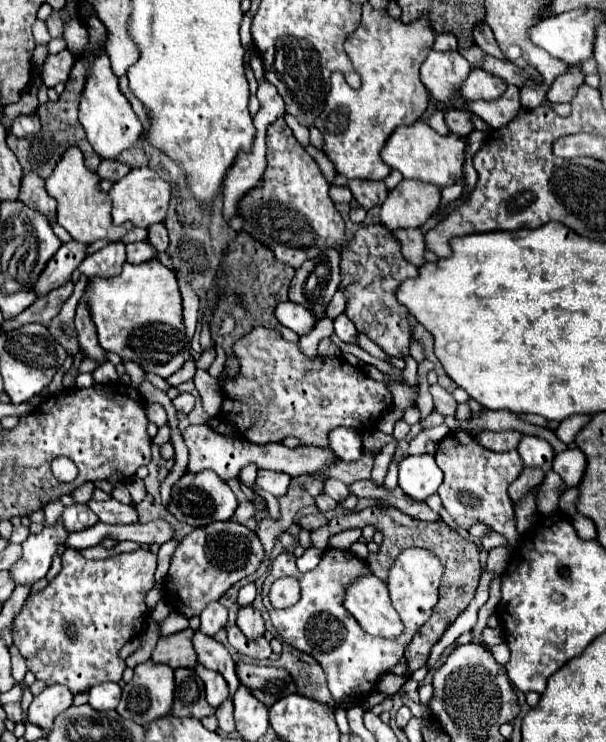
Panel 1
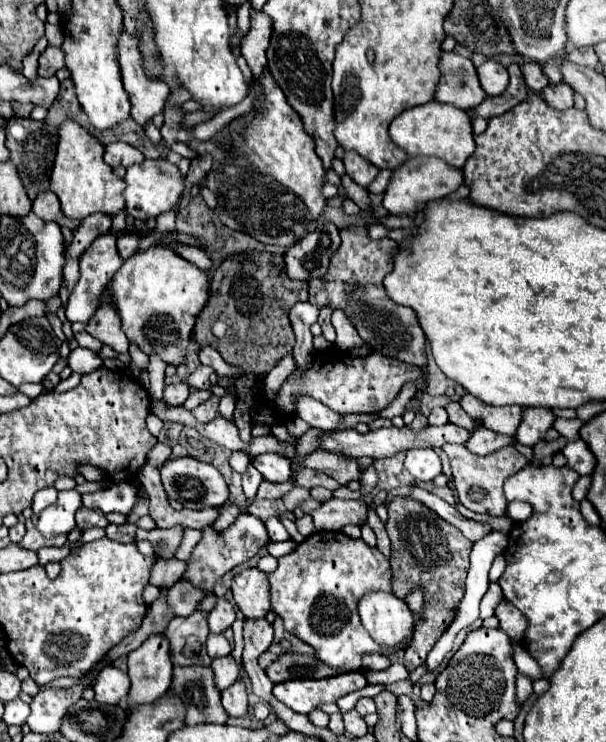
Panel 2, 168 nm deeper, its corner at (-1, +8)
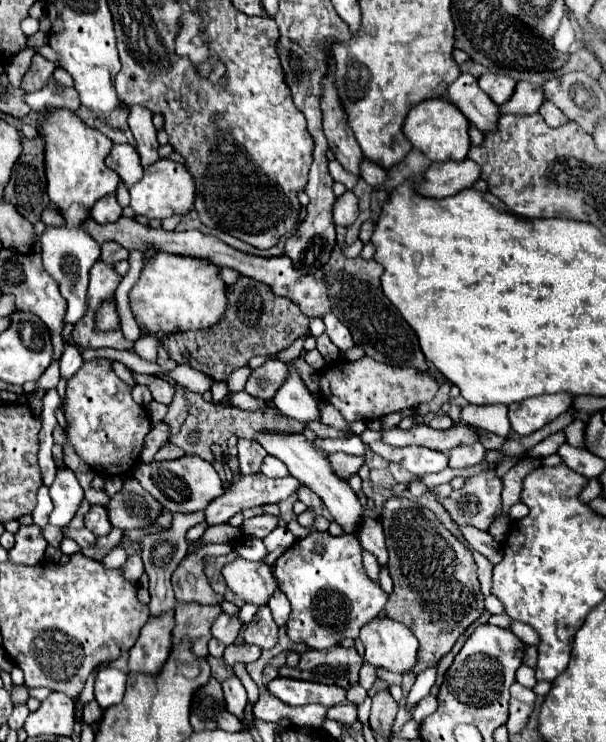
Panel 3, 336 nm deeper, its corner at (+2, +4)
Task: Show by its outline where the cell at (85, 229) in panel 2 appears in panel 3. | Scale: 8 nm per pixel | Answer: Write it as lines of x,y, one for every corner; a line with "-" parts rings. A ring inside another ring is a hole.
116,194
102,198
100,202
96,202
96,206
92,206
90,210
90,218
96,220
98,224
108,224
108,222
116,222
122,216
122,208
116,202

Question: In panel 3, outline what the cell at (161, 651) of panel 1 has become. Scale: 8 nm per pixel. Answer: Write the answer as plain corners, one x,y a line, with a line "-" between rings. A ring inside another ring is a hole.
176,604
176,628
172,632
174,646
186,634
188,624
192,622
192,652
198,658
208,658
208,640
212,638
210,626
220,614
220,606
202,606
202,604

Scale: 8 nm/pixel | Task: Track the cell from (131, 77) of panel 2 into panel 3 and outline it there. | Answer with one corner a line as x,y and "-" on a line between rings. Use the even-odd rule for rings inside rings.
128,106
128,126
136,138
136,150
140,154
142,166
154,164
158,160
158,142
156,128
152,124
152,112
146,106

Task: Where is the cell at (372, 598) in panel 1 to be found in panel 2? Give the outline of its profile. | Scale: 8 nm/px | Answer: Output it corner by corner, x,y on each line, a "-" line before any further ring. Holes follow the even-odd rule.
365,594
359,614
369,636
383,648
405,650
413,640
413,614
393,594

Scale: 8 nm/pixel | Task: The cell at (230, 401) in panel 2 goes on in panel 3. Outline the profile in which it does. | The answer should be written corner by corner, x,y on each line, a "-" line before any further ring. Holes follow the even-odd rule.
238,438
238,460
240,460
242,474
260,472
260,464
262,464
264,456
266,456
266,450
258,442

